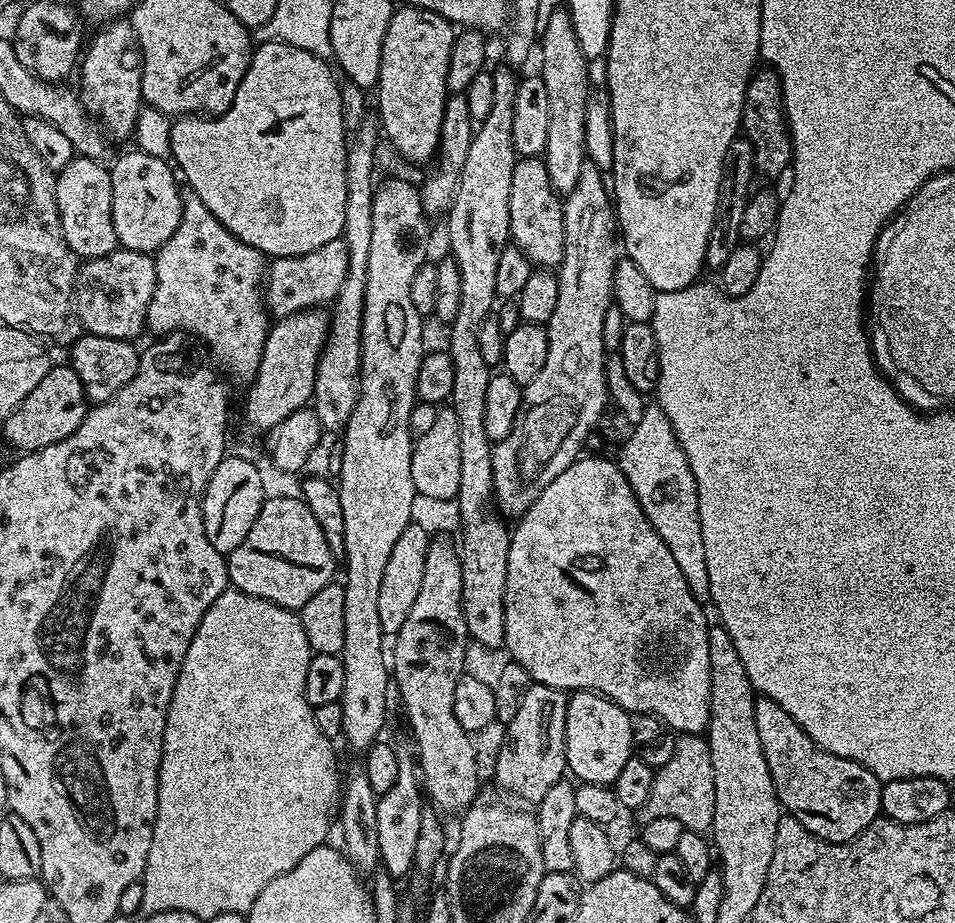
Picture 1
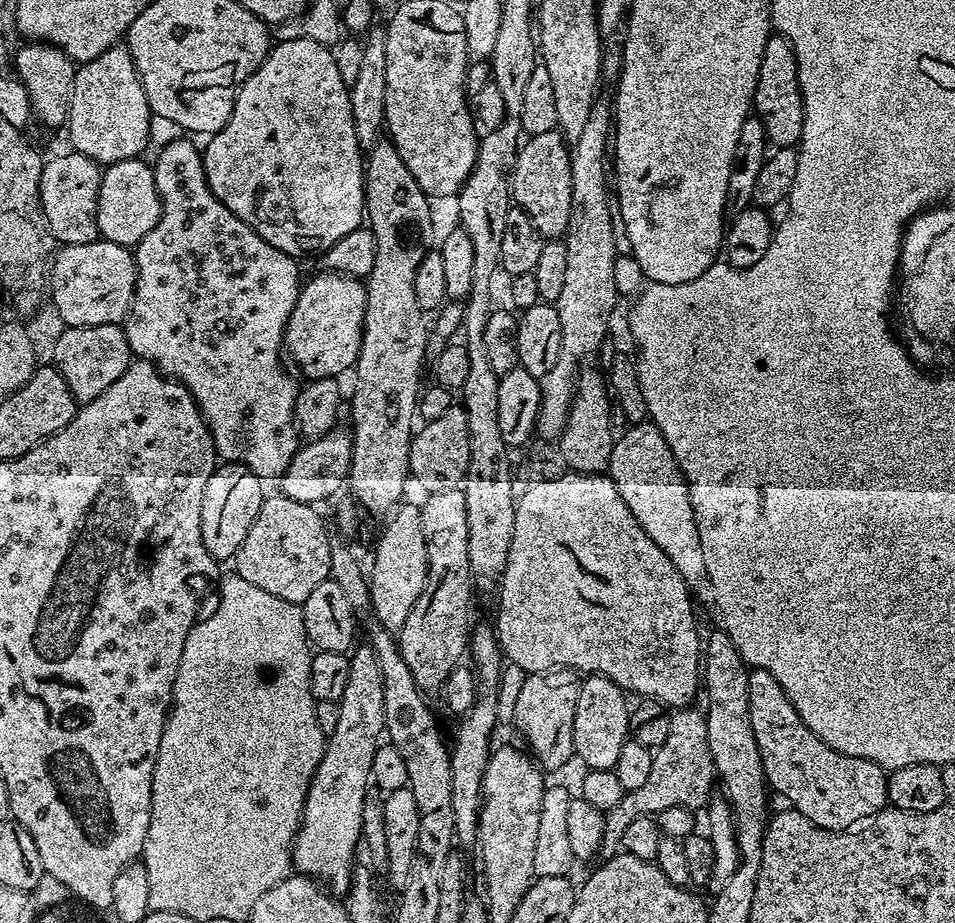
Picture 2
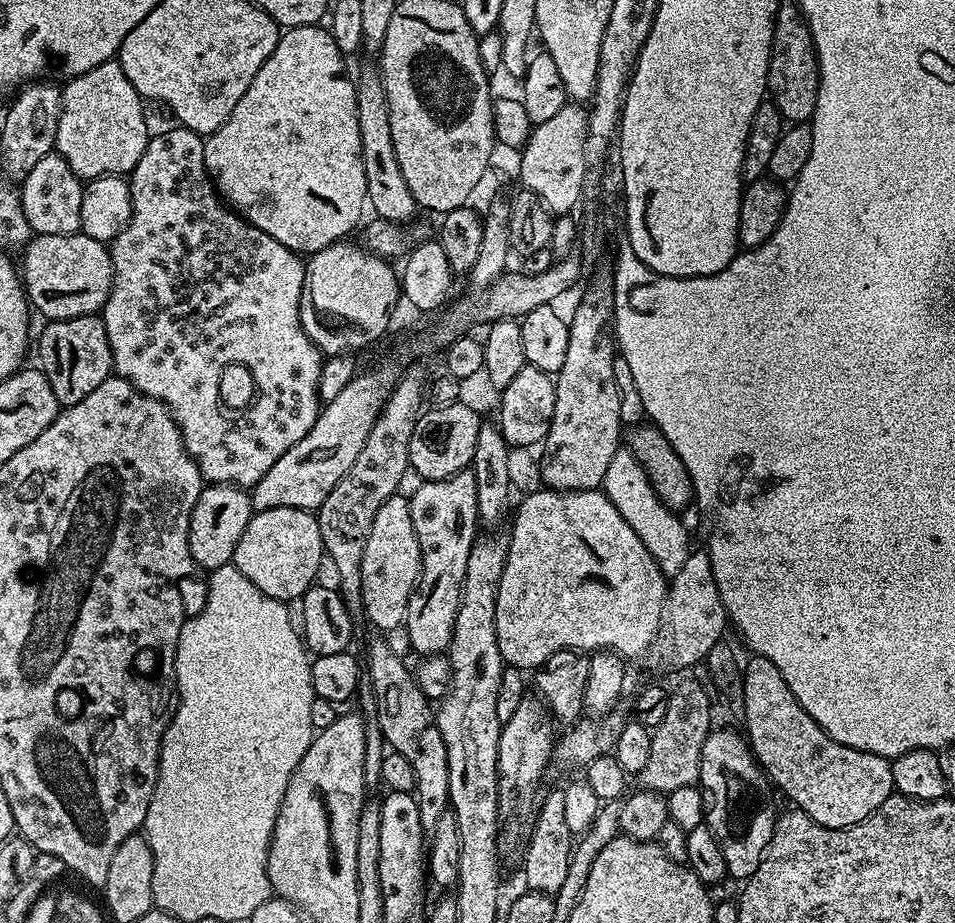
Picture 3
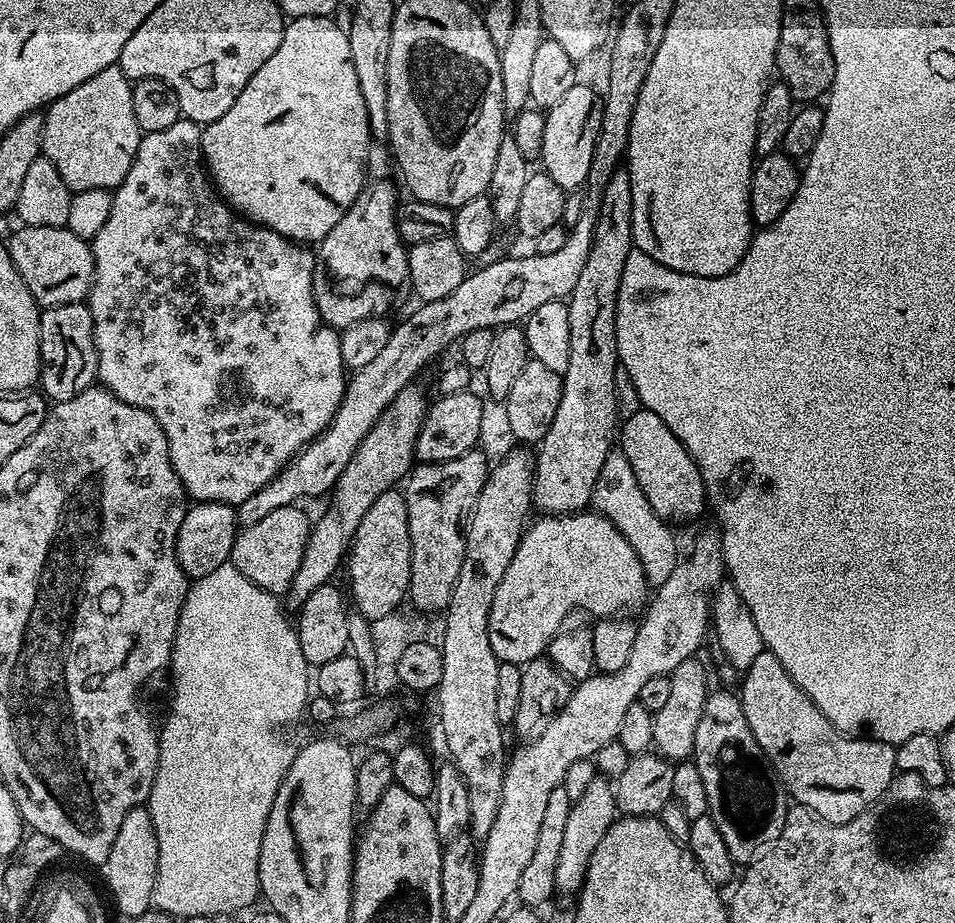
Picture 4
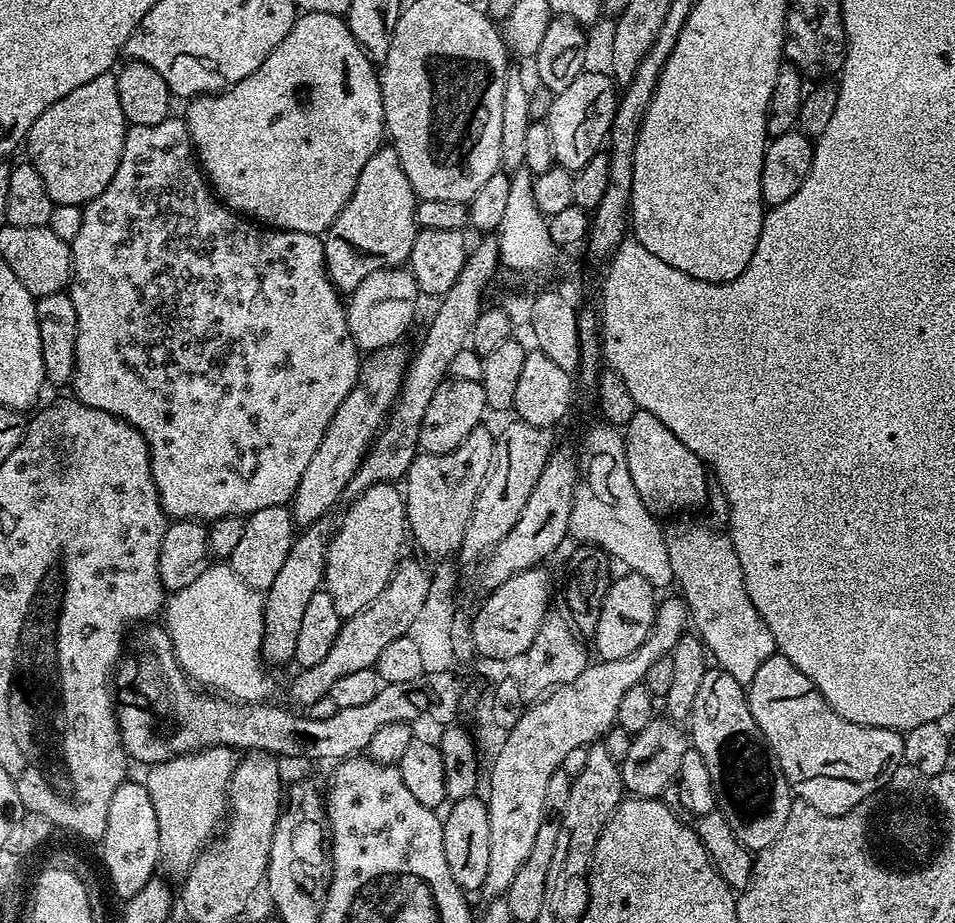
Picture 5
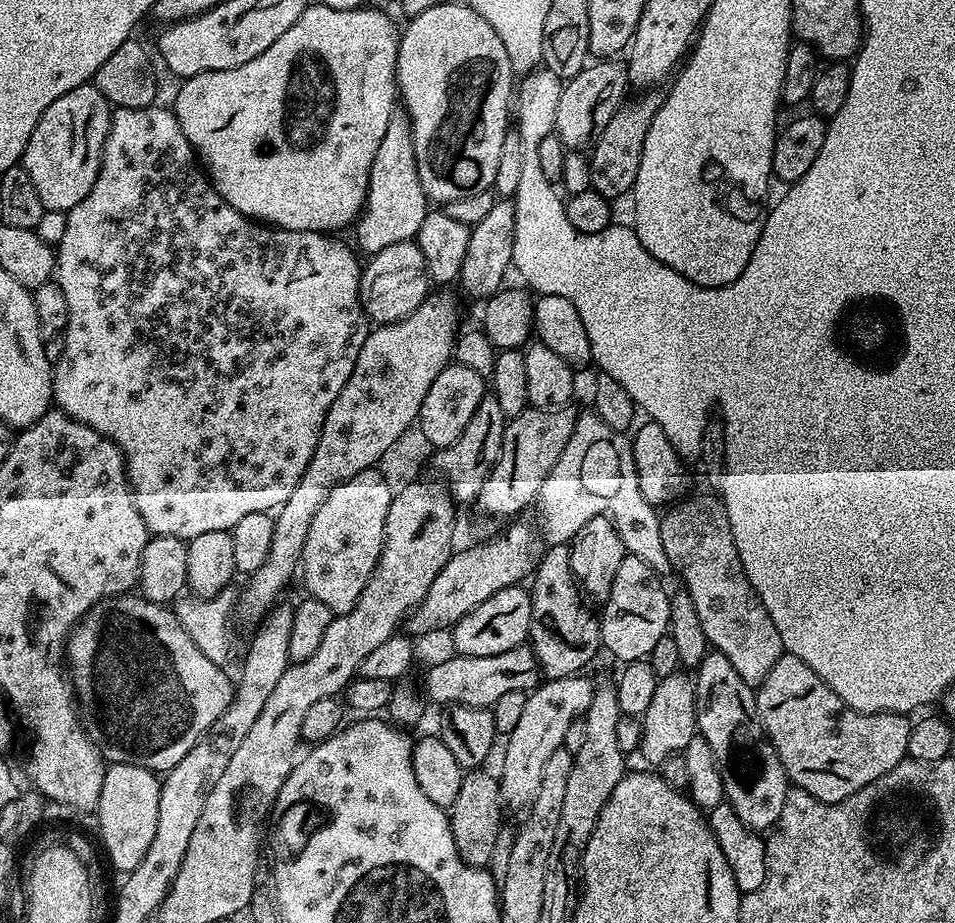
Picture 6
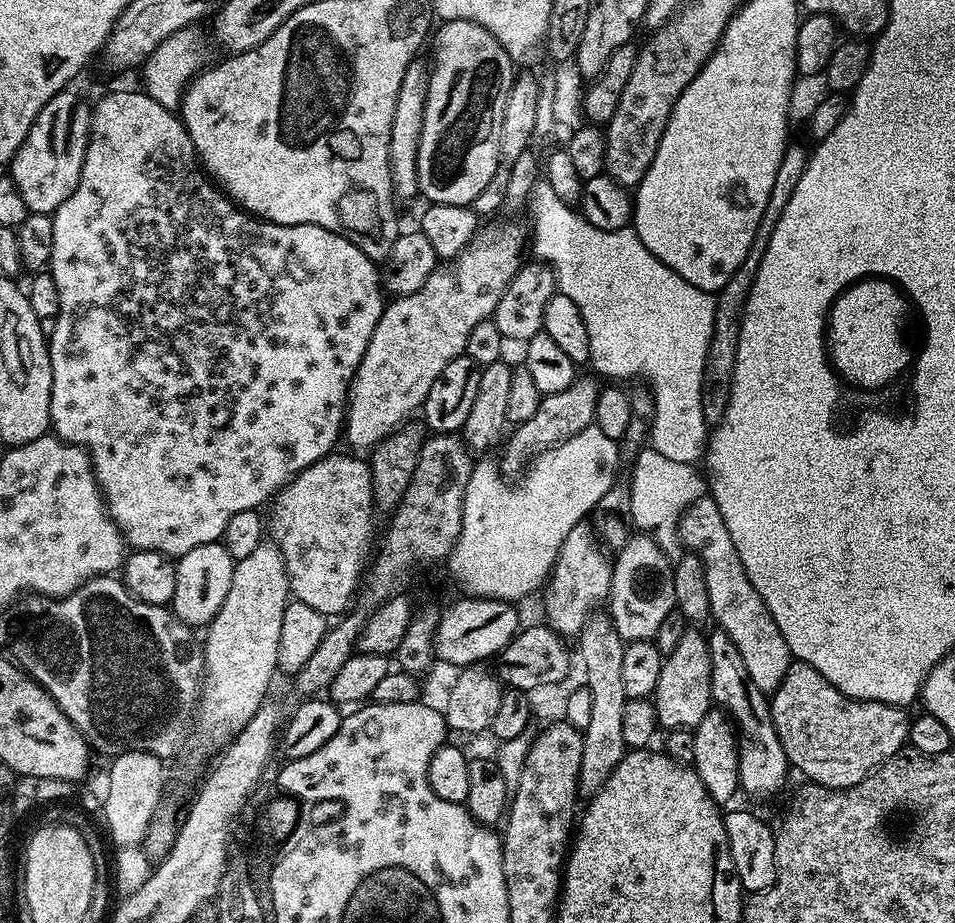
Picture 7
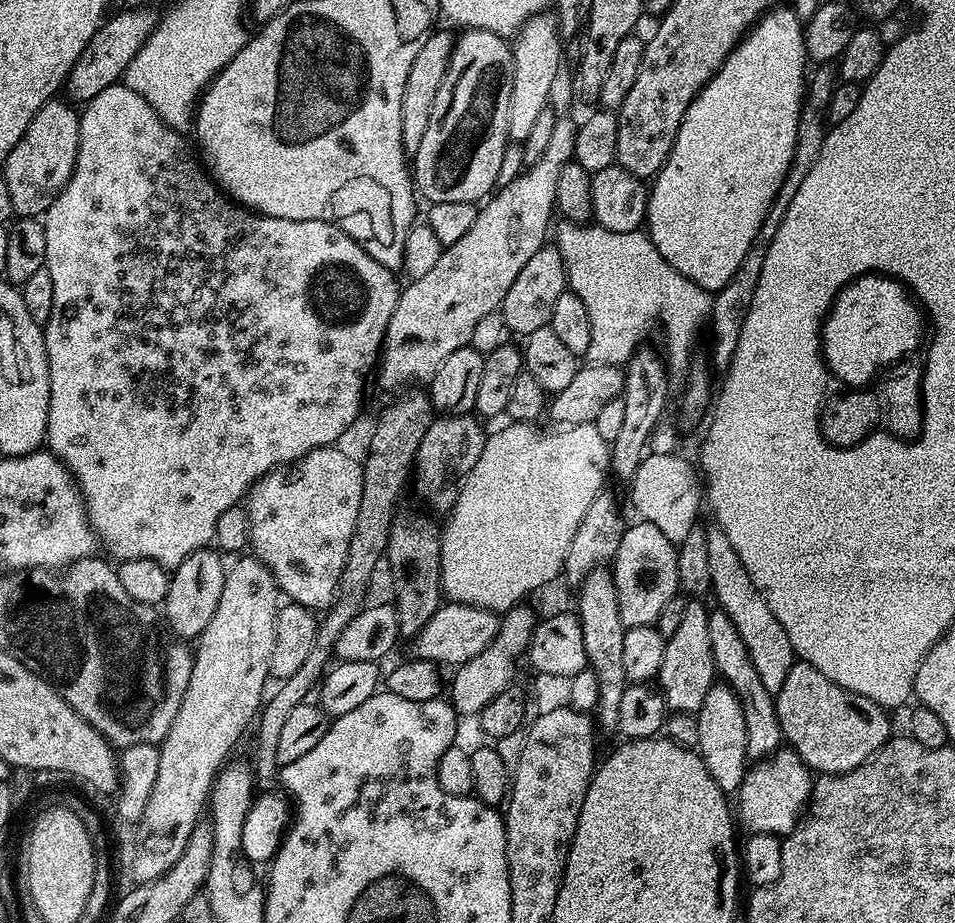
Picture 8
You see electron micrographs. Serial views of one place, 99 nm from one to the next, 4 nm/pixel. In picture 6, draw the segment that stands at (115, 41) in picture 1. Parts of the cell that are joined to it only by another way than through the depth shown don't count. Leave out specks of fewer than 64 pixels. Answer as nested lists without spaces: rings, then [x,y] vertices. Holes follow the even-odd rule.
[[[89,82],[62,94],[38,118],[38,126],[34,126],[30,142],[26,142],[22,167],[30,174],[30,182],[34,182],[34,190],[38,190],[45,210],[66,214],[90,194],[98,178],[113,111],[101,90]]]

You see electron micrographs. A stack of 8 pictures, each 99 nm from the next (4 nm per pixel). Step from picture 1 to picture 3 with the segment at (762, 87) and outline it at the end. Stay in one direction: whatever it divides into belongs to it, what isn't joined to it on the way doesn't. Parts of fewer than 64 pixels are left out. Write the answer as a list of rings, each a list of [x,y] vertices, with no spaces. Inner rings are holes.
[[[781,3],[776,12],[776,25],[772,31],[772,49],[768,67],[770,103],[780,111],[781,121],[789,125],[808,124],[816,109],[816,47],[812,45],[812,32],[795,3]]]

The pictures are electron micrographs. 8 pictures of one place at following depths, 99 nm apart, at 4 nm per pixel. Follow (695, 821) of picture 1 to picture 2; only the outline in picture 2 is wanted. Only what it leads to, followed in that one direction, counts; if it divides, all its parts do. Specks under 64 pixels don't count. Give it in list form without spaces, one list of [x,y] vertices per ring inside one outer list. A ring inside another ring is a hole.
[[[695,708],[675,709],[669,715],[670,730],[666,742],[653,751],[648,781],[633,792],[625,792],[622,802],[606,813],[599,851],[601,857],[614,856],[621,851],[622,830],[626,830],[634,818],[655,817],[656,813],[667,810],[669,806],[700,810],[713,799],[712,784],[715,785],[716,775],[706,738],[705,716],[701,709]]]

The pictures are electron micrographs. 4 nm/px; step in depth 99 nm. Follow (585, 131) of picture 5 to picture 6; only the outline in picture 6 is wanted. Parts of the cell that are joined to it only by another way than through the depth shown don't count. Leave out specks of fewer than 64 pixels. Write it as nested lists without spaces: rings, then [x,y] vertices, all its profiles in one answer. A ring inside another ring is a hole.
[[[600,58],[592,63],[565,83],[562,98],[558,102],[555,135],[559,136],[568,150],[584,150],[599,140],[610,118],[614,118],[620,105],[625,103],[624,91],[630,88],[628,69],[619,59]]]

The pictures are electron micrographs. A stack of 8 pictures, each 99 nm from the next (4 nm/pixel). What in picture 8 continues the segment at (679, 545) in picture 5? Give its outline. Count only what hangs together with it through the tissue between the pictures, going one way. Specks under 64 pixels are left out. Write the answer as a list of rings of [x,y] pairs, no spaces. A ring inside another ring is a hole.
[[[712,526],[707,529],[707,553],[710,562],[711,595],[716,595],[715,603],[730,616],[739,637],[746,644],[750,654],[750,662],[754,662],[754,670],[758,670],[758,678],[762,678],[762,686],[775,693],[782,690],[782,682],[786,682],[786,674],[790,674],[792,665],[797,663],[796,651],[790,646],[790,638],[786,638],[786,630],[782,630],[782,622],[774,618],[770,606],[766,606],[766,598],[758,594],[758,586],[750,582],[750,574],[746,574],[746,566],[742,566],[742,558],[738,558],[734,546],[726,538],[721,528]]]

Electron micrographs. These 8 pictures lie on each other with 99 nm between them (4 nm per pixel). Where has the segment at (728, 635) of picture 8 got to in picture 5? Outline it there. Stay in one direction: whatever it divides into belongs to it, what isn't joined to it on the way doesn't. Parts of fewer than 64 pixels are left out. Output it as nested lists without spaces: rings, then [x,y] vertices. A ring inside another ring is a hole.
[[[715,666],[709,667],[695,695],[690,715],[690,744],[695,752],[702,754],[706,766],[710,769],[710,778],[714,782],[718,810],[730,823],[735,837],[751,852],[764,849],[774,842],[782,832],[789,818],[790,806],[794,799],[778,762],[772,757],[762,730],[758,730],[758,722],[754,722],[754,714],[750,714],[748,693],[745,685],[740,684],[726,670]]]

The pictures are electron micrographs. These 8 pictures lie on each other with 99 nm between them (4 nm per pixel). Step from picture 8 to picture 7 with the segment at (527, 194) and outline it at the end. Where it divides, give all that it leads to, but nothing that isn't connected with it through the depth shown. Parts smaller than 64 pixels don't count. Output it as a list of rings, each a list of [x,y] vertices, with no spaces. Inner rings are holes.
[[[481,231],[460,251],[455,260],[437,263],[430,278],[426,278],[426,282],[422,282],[422,286],[414,294],[398,296],[385,303],[382,318],[378,318],[378,326],[374,326],[374,334],[370,334],[366,354],[362,354],[362,362],[348,385],[342,436],[344,440],[348,439],[348,444],[352,447],[349,449],[375,448],[391,432],[401,427],[411,417],[408,416],[411,412],[419,413],[423,409],[426,394],[430,394],[430,386],[438,382],[438,374],[442,374],[442,370],[446,370],[446,366],[450,366],[454,358],[464,355],[470,330],[474,330],[478,322],[489,319],[498,306],[498,298],[502,298],[510,278],[514,278],[520,268],[520,255],[524,248],[526,252],[525,233],[523,236],[520,232]]]

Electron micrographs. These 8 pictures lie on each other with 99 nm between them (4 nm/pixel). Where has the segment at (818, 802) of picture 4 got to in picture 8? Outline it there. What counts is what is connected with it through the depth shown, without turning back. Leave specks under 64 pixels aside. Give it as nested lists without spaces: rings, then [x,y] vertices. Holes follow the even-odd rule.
[[[803,662],[792,665],[774,699],[781,737],[816,774],[849,772],[862,766],[894,732],[891,715],[878,702],[830,682],[822,670]]]

